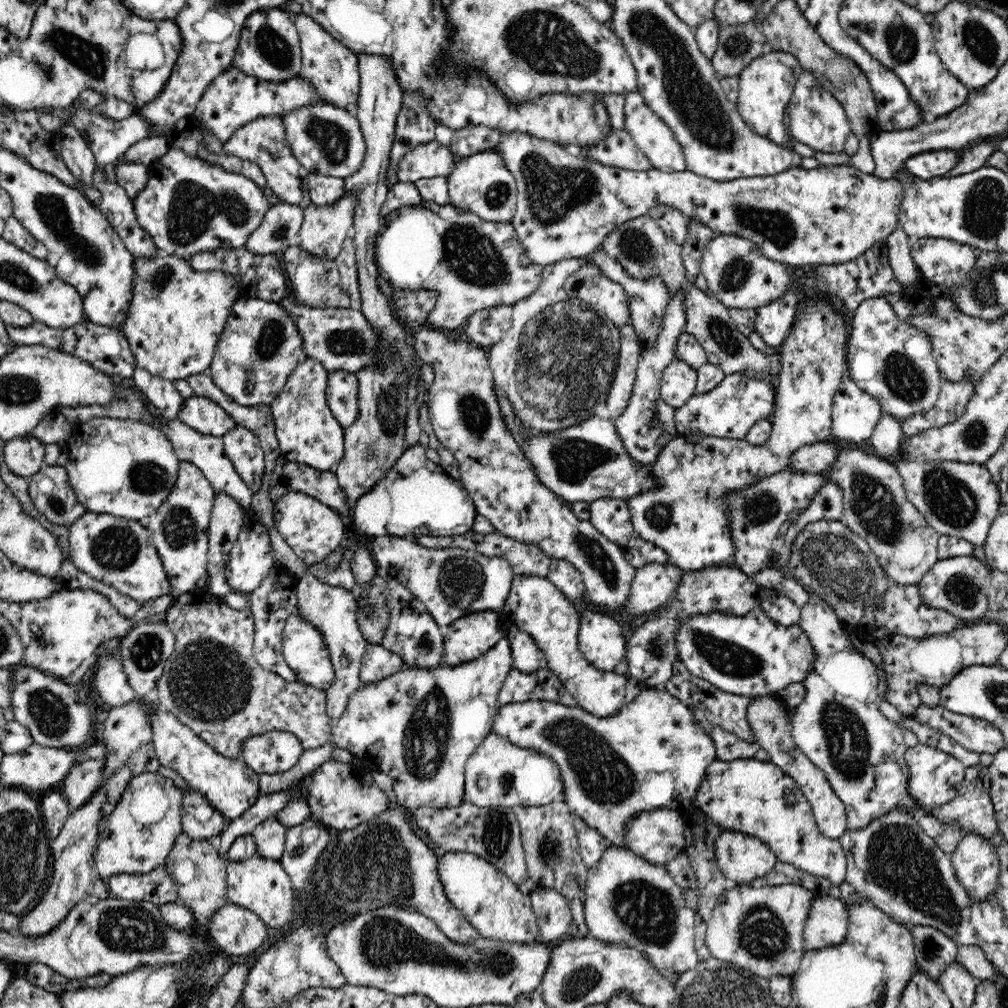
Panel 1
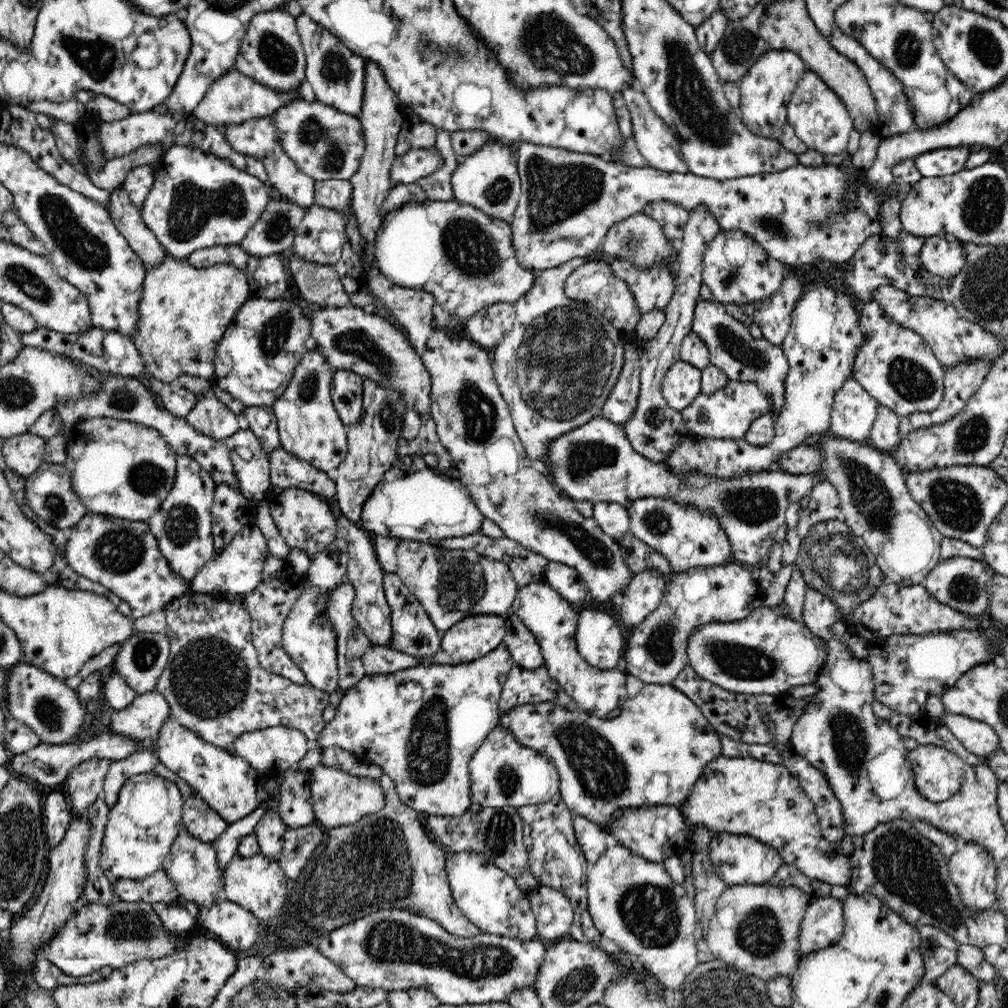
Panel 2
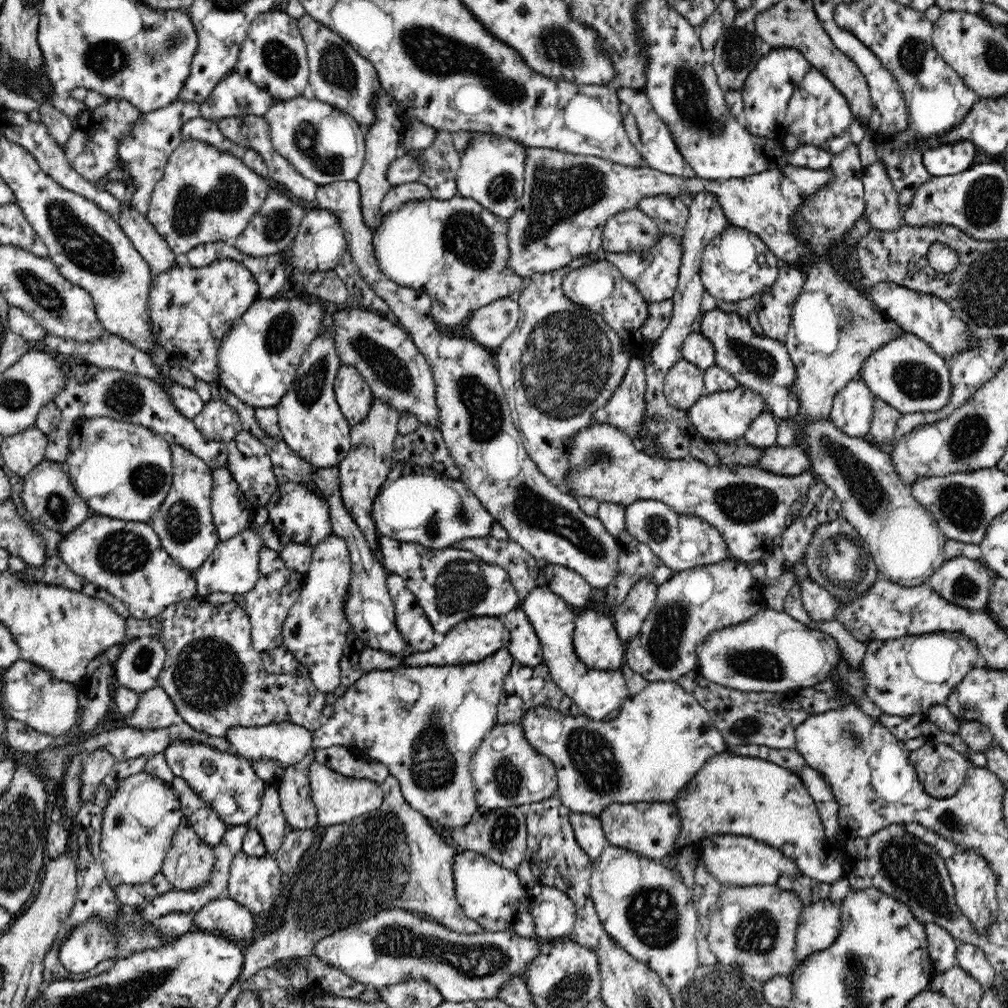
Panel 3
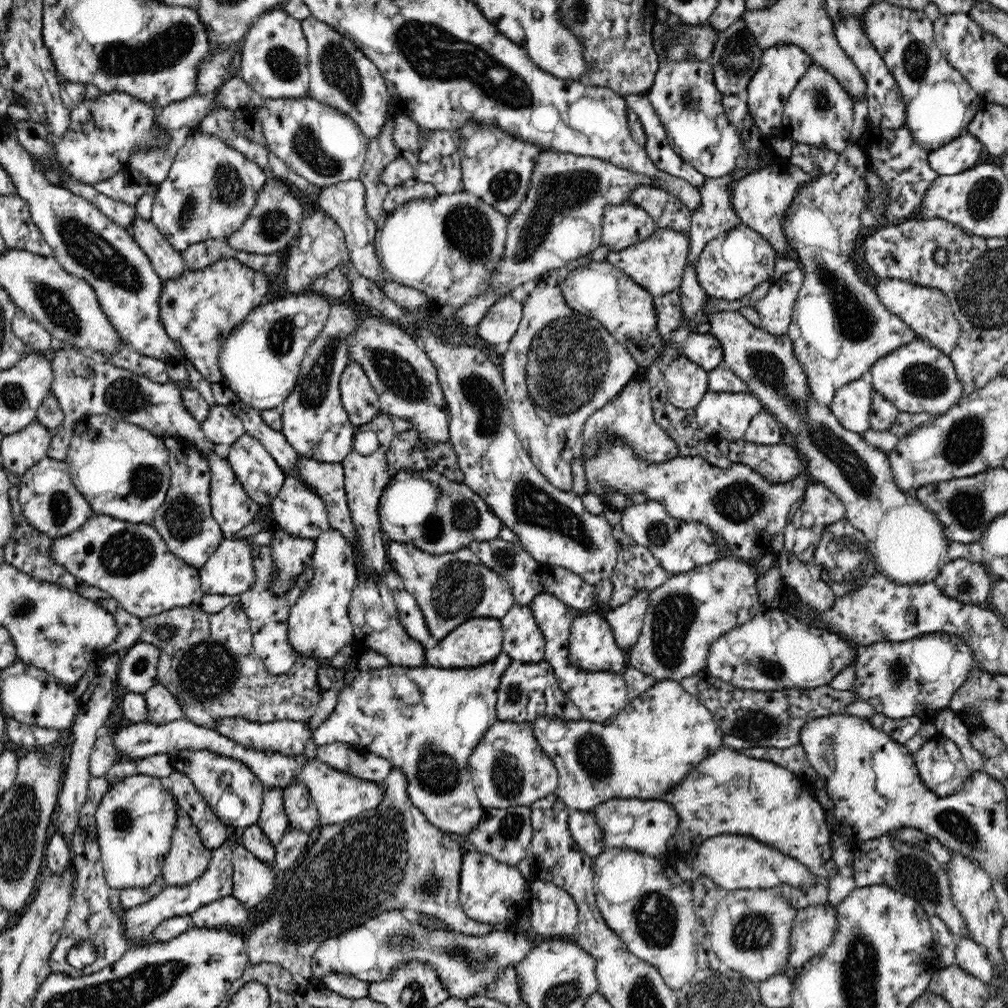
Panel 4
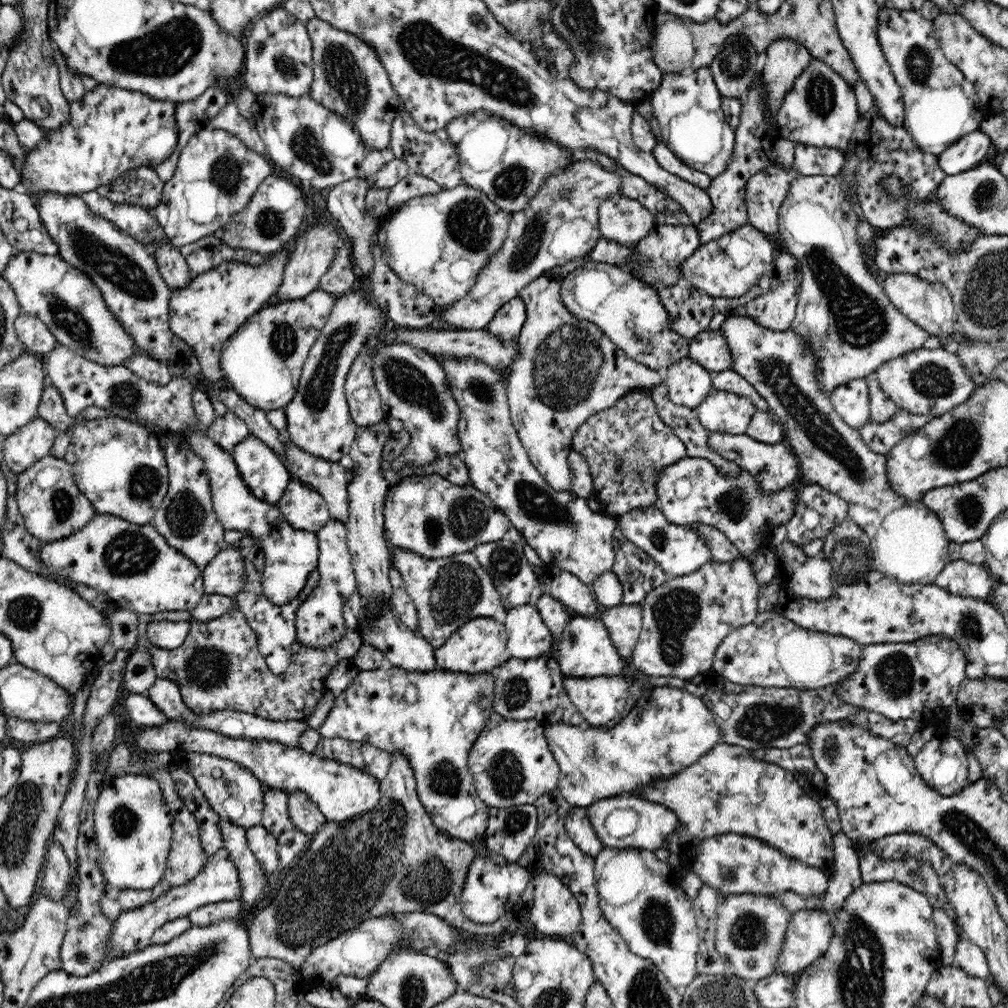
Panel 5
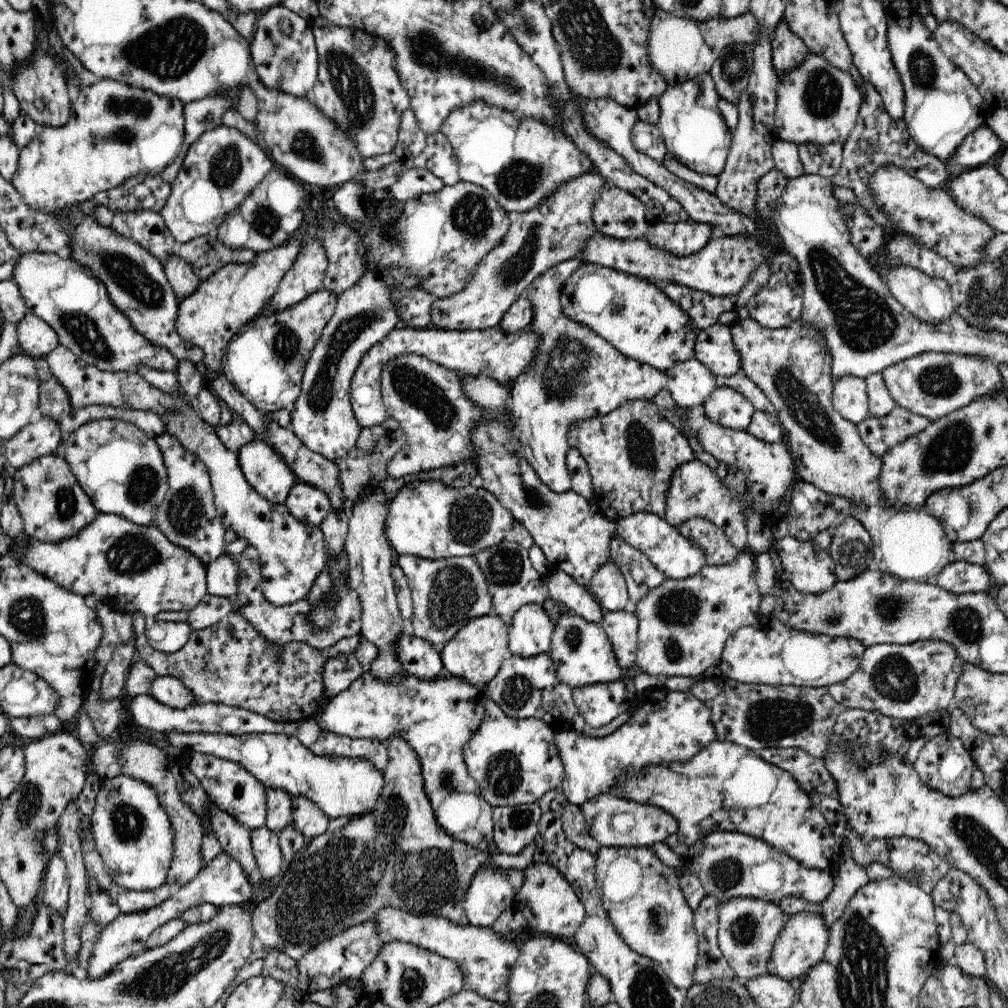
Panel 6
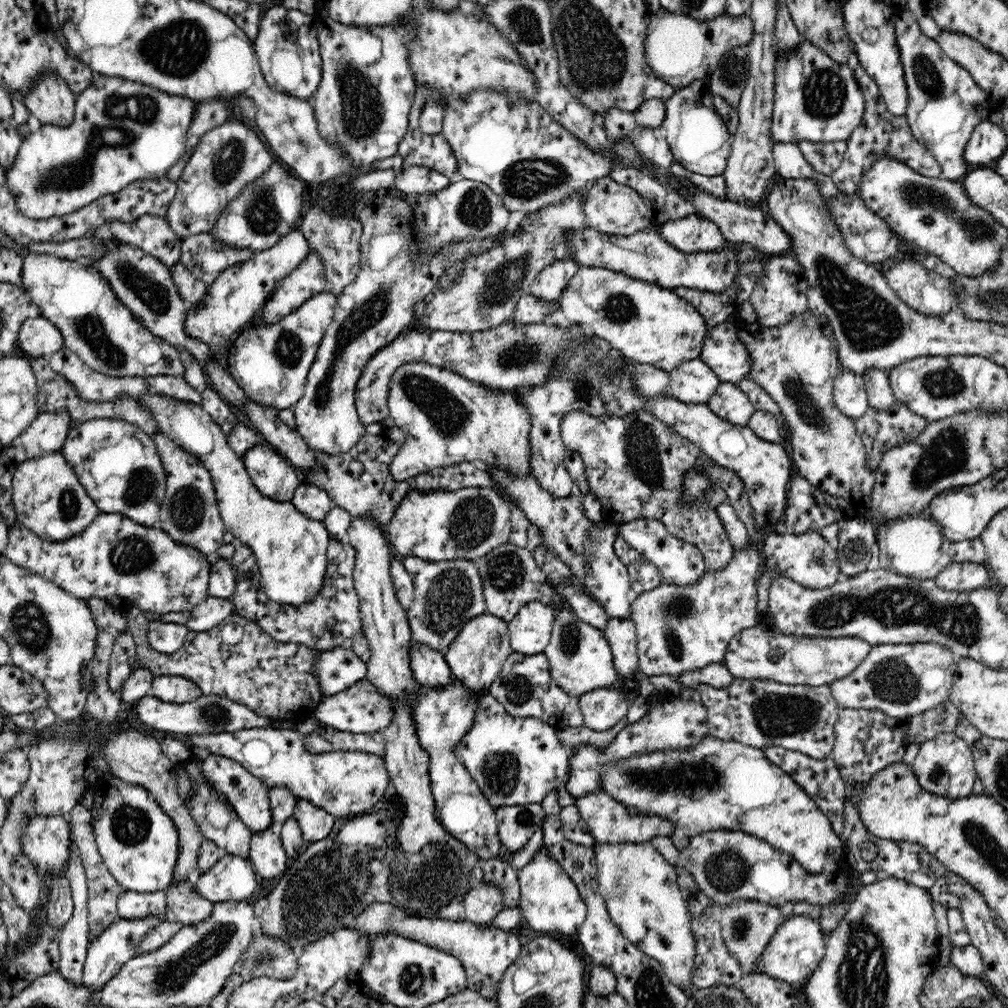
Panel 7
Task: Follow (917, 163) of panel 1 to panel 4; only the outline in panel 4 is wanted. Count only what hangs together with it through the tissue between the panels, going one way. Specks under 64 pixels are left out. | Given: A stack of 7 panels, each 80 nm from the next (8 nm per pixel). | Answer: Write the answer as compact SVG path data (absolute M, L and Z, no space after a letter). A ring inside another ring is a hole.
M964 133L936 150L928 151L929 168L940 176L953 176L978 165L982 143L970 133Z

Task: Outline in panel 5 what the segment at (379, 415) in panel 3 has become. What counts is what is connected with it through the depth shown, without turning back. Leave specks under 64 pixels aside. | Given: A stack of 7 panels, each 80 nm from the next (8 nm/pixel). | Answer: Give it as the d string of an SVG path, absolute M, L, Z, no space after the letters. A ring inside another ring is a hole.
M382 420L368 427L378 437L378 448L374 454L364 456L358 450L352 450L352 470L350 470L350 480L347 484L349 498L349 514L347 528L347 545L352 555L352 566L354 567L357 591L361 594L362 601L371 602L367 616L376 616L372 610L376 610L376 598L391 600L392 585L390 581L390 568L392 564L391 544L385 537L384 532L384 506L387 496L389 482L382 472L382 452L388 444L392 431L388 422Z

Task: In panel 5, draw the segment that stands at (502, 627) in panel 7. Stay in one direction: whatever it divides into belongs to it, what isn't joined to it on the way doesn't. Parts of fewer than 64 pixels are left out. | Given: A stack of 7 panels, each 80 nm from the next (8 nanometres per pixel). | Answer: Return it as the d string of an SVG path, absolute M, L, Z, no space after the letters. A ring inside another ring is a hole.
M476 617L469 620L456 632L452 632L446 642L438 647L433 650L435 668L452 672L490 673L493 668L499 667L511 658L506 647L504 624L494 617Z

